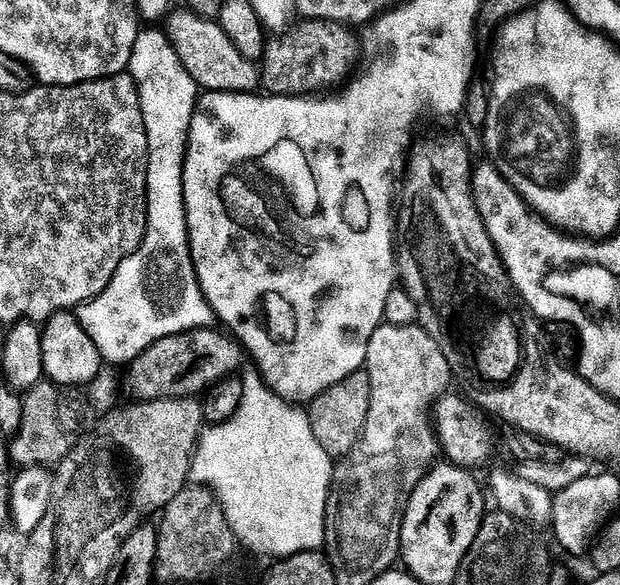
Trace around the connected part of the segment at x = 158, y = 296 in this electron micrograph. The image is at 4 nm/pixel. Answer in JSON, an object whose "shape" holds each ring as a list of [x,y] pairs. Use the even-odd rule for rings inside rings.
{"shape":[[[145,31],[138,35],[128,66],[137,84],[149,147],[143,205],[147,218],[145,237],[135,254],[121,263],[107,290],[79,309],[83,330],[95,342],[106,365],[128,366],[157,340],[195,328],[208,328],[215,320],[193,271],[183,190],[185,148],[189,144],[189,127],[197,109],[199,89],[195,78],[187,74],[168,35],[164,31]]]}

